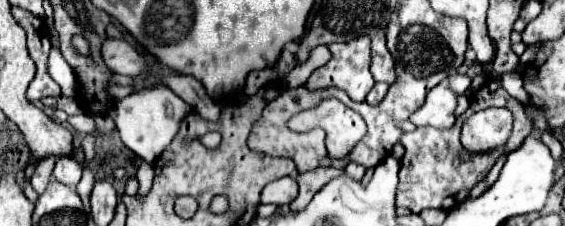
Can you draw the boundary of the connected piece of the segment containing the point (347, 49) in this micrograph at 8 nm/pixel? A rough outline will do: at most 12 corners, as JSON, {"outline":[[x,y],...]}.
{"outline":[[371,38],[331,44],[307,90],[339,88],[363,102],[375,86]]}

